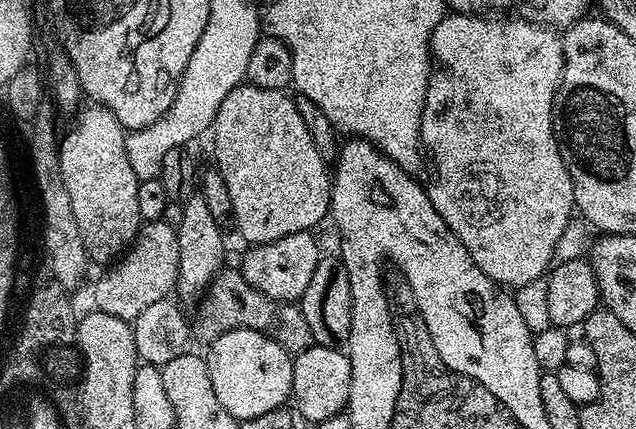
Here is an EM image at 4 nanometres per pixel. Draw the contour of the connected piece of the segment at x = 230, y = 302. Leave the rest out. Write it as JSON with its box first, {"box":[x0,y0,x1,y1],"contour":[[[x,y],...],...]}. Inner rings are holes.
{"box":[192,270,315,357],"contour":[[[223,270],[215,275],[214,280],[201,296],[202,304],[198,312],[192,315],[192,335],[195,340],[209,345],[216,341],[225,331],[247,327],[267,335],[276,345],[280,345],[292,357],[304,353],[304,349],[315,346],[312,329],[304,321],[304,313],[297,302],[281,303],[279,299],[260,293],[255,287],[249,287],[241,270]]]}

